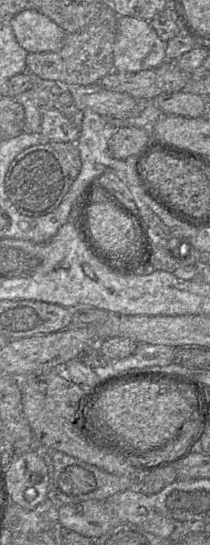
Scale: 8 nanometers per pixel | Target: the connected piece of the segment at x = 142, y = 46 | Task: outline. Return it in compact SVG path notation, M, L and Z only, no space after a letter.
M118 16L113 50L114 71L136 73L161 65L166 61L166 43L158 37L149 21L131 16Z

